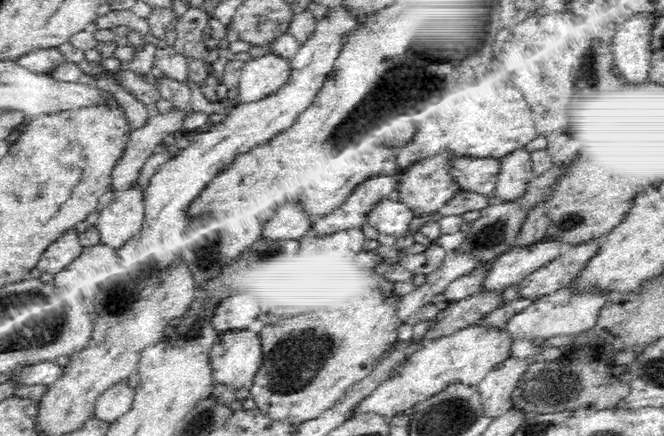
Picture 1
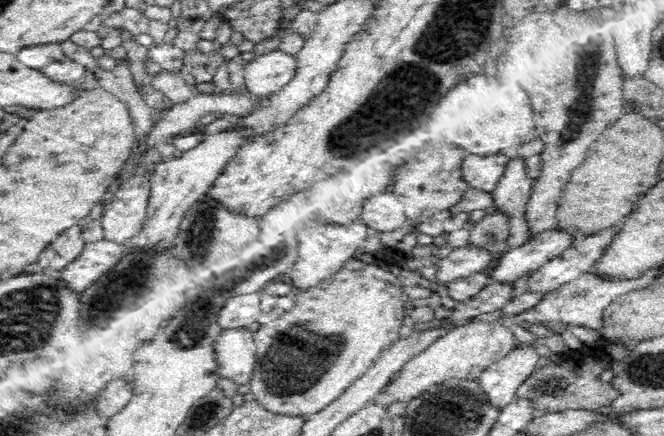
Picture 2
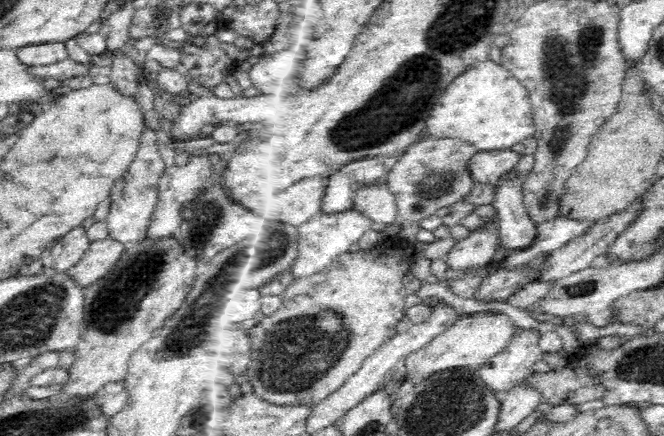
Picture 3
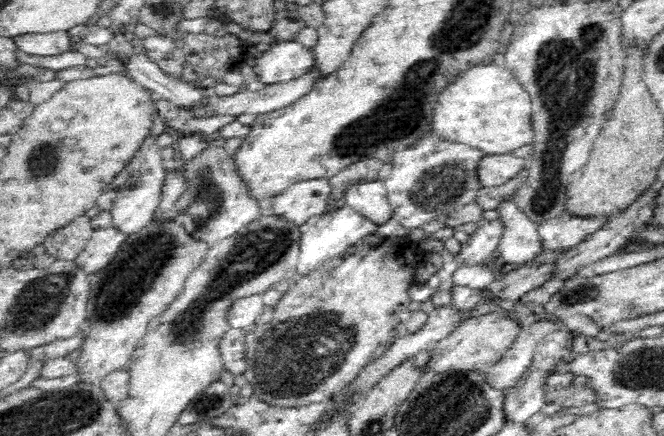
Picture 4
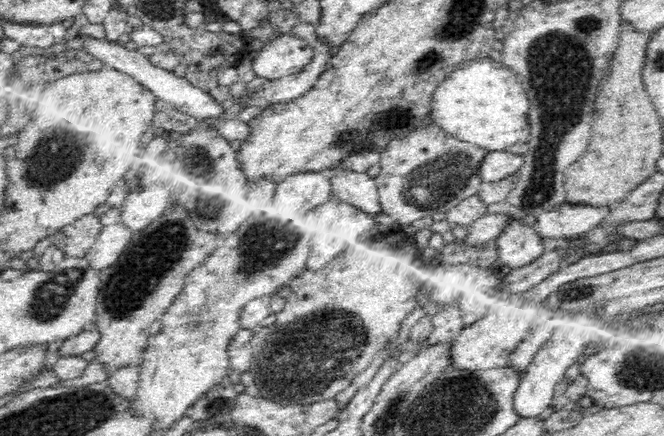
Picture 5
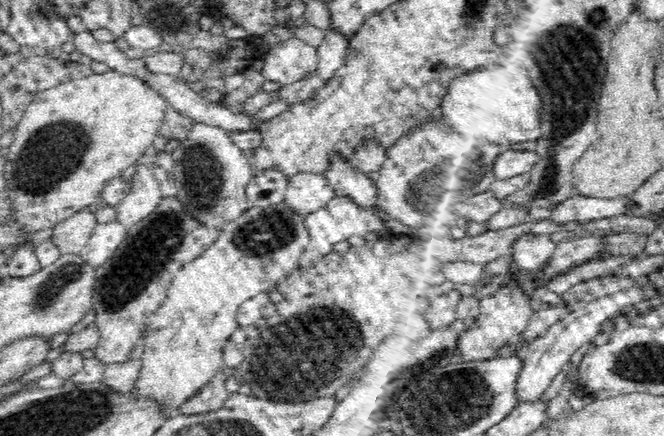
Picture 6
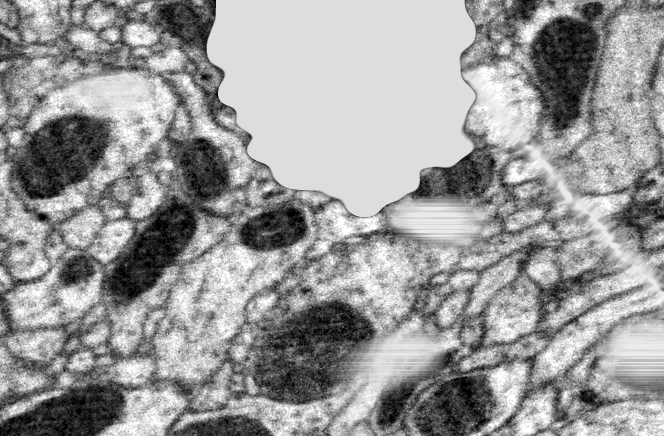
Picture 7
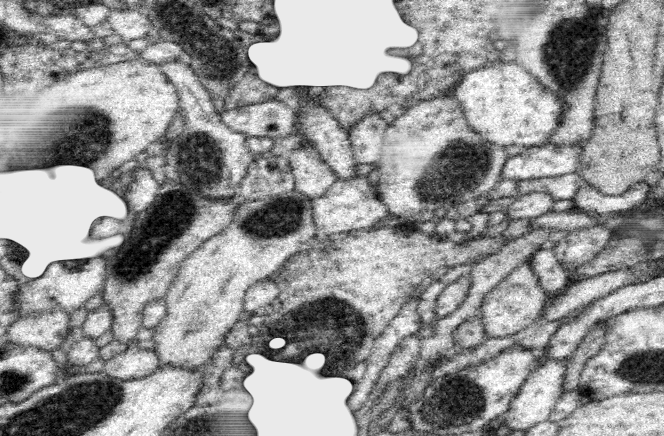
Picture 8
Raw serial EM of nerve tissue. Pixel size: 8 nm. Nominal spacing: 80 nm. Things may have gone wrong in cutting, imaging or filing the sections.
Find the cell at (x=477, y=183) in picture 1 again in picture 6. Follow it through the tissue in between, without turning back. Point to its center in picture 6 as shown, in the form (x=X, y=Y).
(x=511, y=164)

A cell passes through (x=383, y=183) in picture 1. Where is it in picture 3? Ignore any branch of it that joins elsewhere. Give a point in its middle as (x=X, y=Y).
(x=339, y=198)

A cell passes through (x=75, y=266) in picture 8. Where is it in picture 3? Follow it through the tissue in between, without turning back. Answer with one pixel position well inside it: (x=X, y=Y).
(x=17, y=319)

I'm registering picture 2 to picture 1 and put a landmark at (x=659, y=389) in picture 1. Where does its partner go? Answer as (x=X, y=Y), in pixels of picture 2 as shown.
(x=658, y=389)

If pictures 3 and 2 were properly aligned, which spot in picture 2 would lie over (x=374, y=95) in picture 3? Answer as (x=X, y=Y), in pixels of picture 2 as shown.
(x=369, y=103)

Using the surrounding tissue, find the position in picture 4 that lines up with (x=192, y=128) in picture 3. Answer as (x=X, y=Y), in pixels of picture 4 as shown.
(x=193, y=122)

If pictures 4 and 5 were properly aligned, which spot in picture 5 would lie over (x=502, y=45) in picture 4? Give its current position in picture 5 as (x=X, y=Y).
(x=496, y=43)

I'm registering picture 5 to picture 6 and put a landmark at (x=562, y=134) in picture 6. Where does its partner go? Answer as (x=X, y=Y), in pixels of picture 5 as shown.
(x=554, y=136)

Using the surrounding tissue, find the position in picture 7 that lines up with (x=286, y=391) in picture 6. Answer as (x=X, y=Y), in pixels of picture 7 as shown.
(x=292, y=391)

